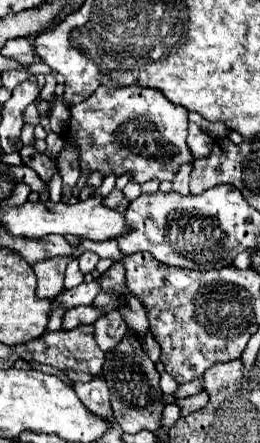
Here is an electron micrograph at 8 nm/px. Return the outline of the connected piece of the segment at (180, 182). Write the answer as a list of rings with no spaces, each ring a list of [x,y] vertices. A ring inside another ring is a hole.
[[[193,161],[187,167],[183,167],[183,165],[179,167],[179,173],[173,179],[173,191],[189,193],[189,175],[191,175],[191,169],[193,169]]]

